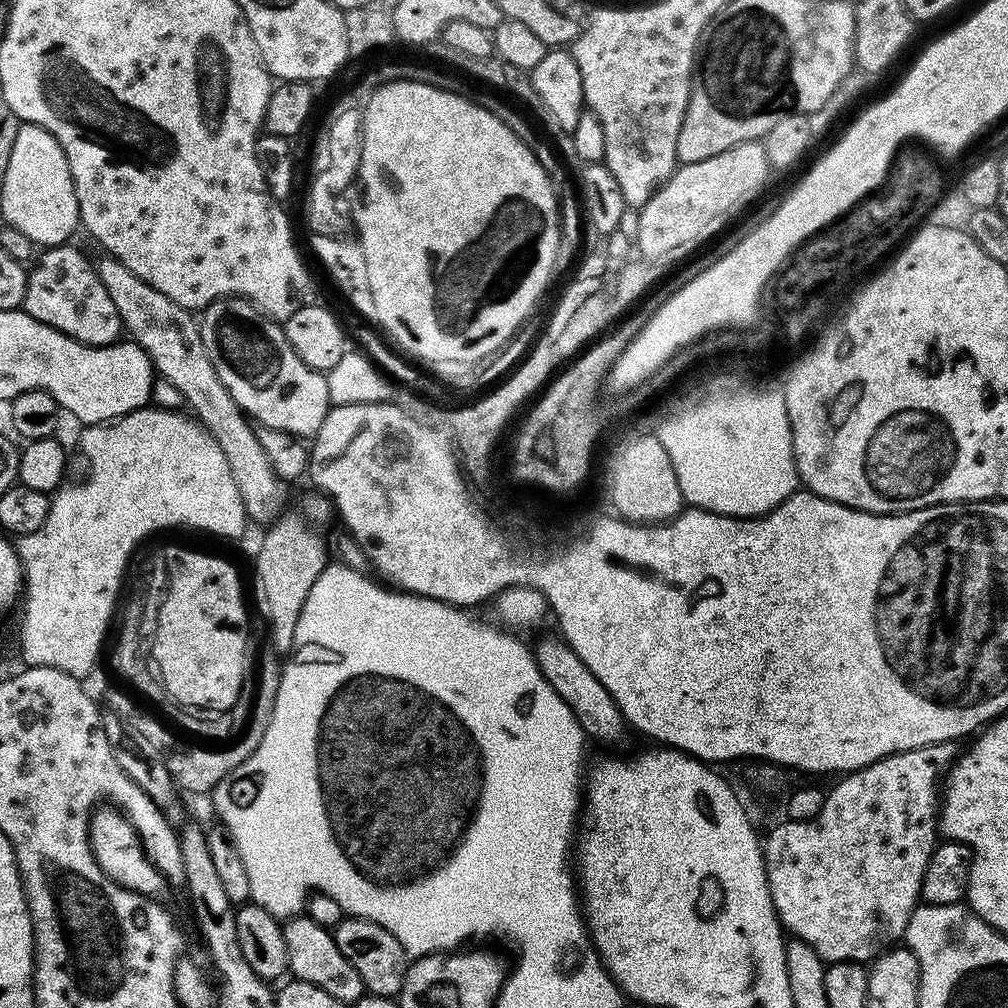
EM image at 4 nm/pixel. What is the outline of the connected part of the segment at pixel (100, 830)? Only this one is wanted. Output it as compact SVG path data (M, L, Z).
M112 806L97 807L92 814L91 820L88 822L88 841L92 844L92 855L96 857L96 861L100 864L100 869L110 879L115 880L117 884L121 884L132 892L141 892L144 896L156 898L161 895L159 892L164 888L164 876L152 865L151 858L144 853L144 848L140 845L142 843L141 837L125 813Z

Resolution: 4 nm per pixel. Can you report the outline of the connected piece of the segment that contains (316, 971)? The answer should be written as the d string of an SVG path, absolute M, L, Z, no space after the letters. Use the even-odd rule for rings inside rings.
M301 914L284 924L284 937L288 951L288 970L295 979L310 982L314 986L326 990L326 994L330 994L330 998L338 998L338 1002L342 1002L346 1006L354 1006L364 997L366 989L362 982L362 974L358 974L358 970L354 970L354 966L350 966L350 962L346 962L342 950L338 950L335 935L329 929L318 926L307 914Z

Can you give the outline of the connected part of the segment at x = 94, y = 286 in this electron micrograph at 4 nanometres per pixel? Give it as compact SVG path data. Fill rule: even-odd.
M71 243L57 244L45 247L39 253L28 272L23 311L30 318L83 344L95 348L115 344L122 336L118 309L114 307L106 286L102 286L102 278L96 273L93 261L88 261L72 247Z

